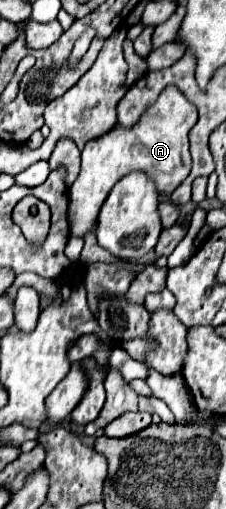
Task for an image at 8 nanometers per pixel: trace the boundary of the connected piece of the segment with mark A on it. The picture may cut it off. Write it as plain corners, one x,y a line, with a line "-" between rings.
170,85
162,91
158,101
142,115
142,119
134,127
116,127
106,135
92,139
82,149
82,169
76,181
68,189
68,219
70,219
70,235
84,237
94,231
94,223
98,223
98,211
106,201
106,195
128,173
142,171
148,175
158,193
162,197
170,197
170,193
188,177
190,173
190,151
188,151
188,131
198,121
196,107
186,101
186,97
178,91
178,87

